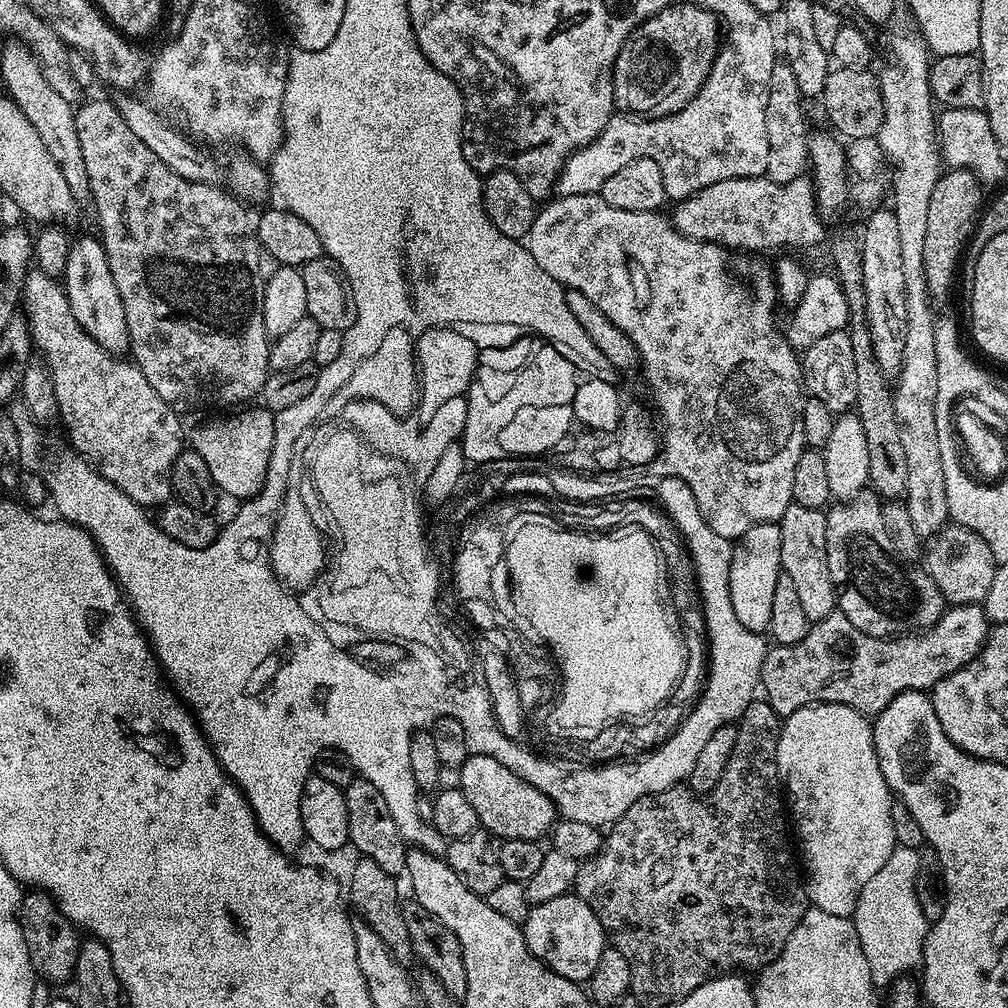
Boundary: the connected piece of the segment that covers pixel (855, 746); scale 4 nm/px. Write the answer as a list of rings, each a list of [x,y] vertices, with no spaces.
[[[807,704],[798,710],[794,710],[789,716],[783,717],[780,726],[776,765],[780,771],[783,787],[786,789],[786,800],[790,805],[790,820],[794,825],[794,836],[798,841],[799,851],[802,853],[802,868],[806,873],[806,887],[811,907],[826,910],[826,914],[851,917],[858,902],[859,892],[866,885],[866,882],[870,881],[870,878],[882,869],[886,860],[890,858],[891,852],[897,848],[897,842],[894,838],[894,822],[892,821],[894,796],[880,769],[869,717],[863,716],[858,710],[854,710],[850,706],[842,706],[841,704]]]

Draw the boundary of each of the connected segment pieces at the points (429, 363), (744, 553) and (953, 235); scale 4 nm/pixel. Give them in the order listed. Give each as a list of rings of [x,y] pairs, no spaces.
[[[472,328],[472,332],[432,332],[420,345],[420,356],[424,360],[424,380],[426,380],[426,404],[446,406],[448,402],[466,398],[466,386],[477,380],[482,392],[508,392],[514,388],[514,378],[508,368],[484,370],[484,360],[490,362],[490,352],[494,352],[496,338],[500,338],[500,328]]]
[[[755,524],[746,530],[732,545],[732,561],[730,562],[730,602],[734,602],[734,614],[738,614],[738,622],[751,632],[767,633],[770,626],[770,606],[774,603],[774,582],[778,582],[782,571],[780,555],[782,554],[782,538],[780,525]]]
[[[948,168],[941,171],[938,182],[934,182],[926,218],[926,243],[922,250],[929,293],[951,290],[952,279],[956,276],[956,263],[959,262],[964,247],[969,247],[976,221],[986,200],[983,190],[985,191],[981,180],[969,168]]]

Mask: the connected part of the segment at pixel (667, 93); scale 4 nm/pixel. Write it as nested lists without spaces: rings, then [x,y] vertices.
[[[672,2],[638,25],[622,46],[612,71],[615,107],[637,118],[669,116],[686,107],[712,69],[718,48],[715,22],[713,13],[699,3]]]

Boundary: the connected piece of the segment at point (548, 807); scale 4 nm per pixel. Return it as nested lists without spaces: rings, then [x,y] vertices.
[[[469,755],[467,762],[460,765],[458,775],[458,786],[478,813],[483,831],[492,833],[501,841],[514,838],[540,840],[551,833],[554,823],[552,800],[546,798],[540,790],[534,790],[530,782],[518,778],[514,770],[506,770],[502,762],[489,756]]]

